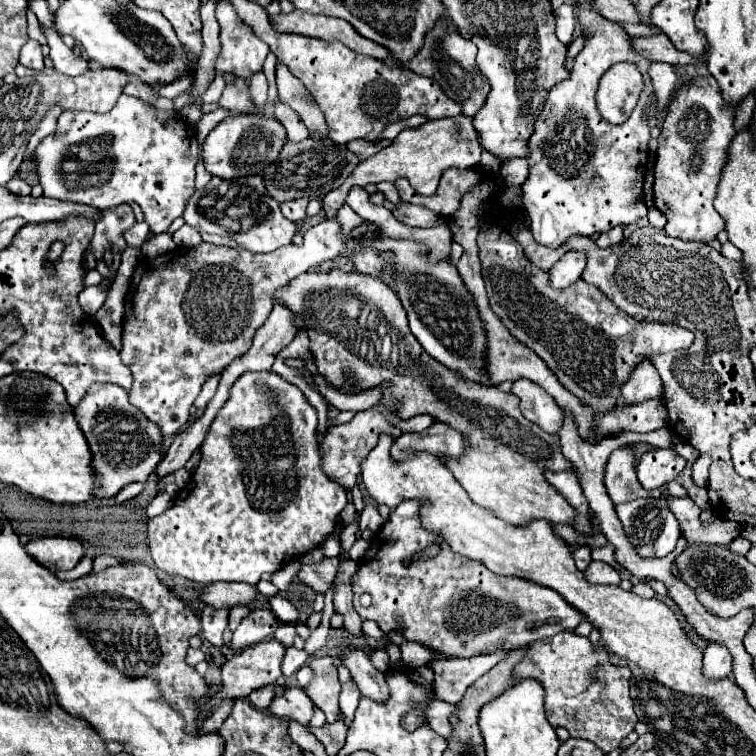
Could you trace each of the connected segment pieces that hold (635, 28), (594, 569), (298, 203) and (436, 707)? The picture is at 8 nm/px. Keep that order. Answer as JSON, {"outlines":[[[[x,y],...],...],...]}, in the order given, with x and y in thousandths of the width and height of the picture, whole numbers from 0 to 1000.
{"outlines":[[[[820,32],[823,37],[825,37],[825,42],[831,45],[831,48],[839,48],[839,45],[870,45],[873,42],[873,37],[854,37],[854,34],[849,34],[849,32]]],[[[783,743],[775,754],[772,754],[772,765],[780,770],[780,772],[810,772],[819,774],[821,765],[819,758],[799,746],[799,743]]],[[[384,265],[378,270],[370,270],[373,283],[386,294],[397,294],[405,288],[405,272],[407,272],[407,265]]],[[[577,918],[569,921],[569,931],[563,937],[563,950],[566,950],[566,958],[569,963],[582,971],[585,976],[593,976],[598,974],[598,960],[595,960],[595,944],[602,943],[606,937],[601,931],[590,931],[585,929]]]]}

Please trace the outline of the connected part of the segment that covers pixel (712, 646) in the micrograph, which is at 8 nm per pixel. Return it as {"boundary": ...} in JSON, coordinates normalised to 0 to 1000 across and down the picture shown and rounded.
{"boundary":[[[939,849],[934,854],[929,892],[934,899],[958,899],[968,894],[968,868],[955,852]]]}

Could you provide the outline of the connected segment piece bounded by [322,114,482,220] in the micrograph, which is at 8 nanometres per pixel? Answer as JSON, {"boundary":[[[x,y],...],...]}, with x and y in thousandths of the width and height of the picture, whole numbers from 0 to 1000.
{"boundary":[[[614,151],[601,153],[601,156],[561,161],[553,169],[537,169],[532,177],[524,180],[524,185],[516,193],[511,193],[503,201],[497,201],[495,206],[479,212],[450,249],[444,249],[442,254],[434,254],[434,259],[426,265],[429,286],[437,291],[447,283],[447,278],[458,270],[458,259],[460,259],[463,249],[468,249],[468,246],[481,249],[484,243],[500,243],[508,238],[524,241],[526,235],[537,235],[537,238],[542,238],[545,249],[553,257],[569,259],[569,257],[574,257],[579,238],[590,222],[595,222],[595,220],[622,222],[635,214],[635,201],[638,201],[638,196],[632,190],[632,177],[627,175],[624,156],[614,153]]]}

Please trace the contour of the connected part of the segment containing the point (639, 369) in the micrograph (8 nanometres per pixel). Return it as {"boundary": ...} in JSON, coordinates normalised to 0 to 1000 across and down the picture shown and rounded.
{"boundary":[[[849,476],[839,484],[820,519],[828,534],[844,534],[844,529],[876,526],[876,505],[865,484],[857,476]]]}

